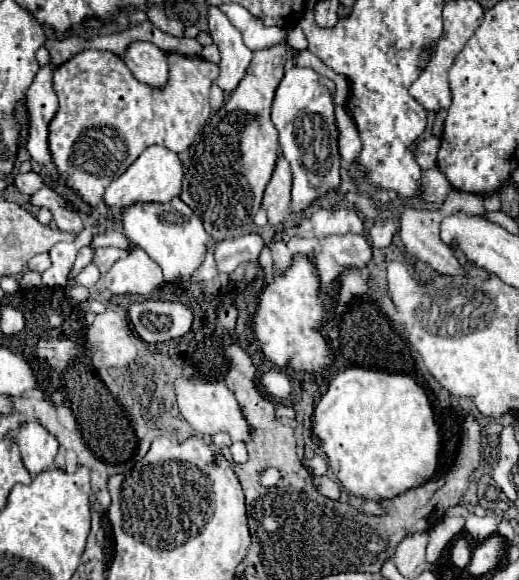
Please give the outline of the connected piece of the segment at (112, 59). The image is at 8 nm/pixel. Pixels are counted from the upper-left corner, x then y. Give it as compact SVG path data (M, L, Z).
M84 49L64 65L54 69L52 87L60 99L60 109L48 125L48 147L52 163L58 171L58 177L66 183L66 187L74 189L90 207L96 207L102 201L104 189L126 171L124 159L126 167L130 167L140 157L140 153L150 145L162 145L174 153L184 153L206 125L212 111L208 95L212 81L218 77L218 65L208 63L202 57L182 57L172 53L168 53L168 65L170 65L170 83L164 91L138 83L130 73L130 69L126 69L126 63L110 51Z

